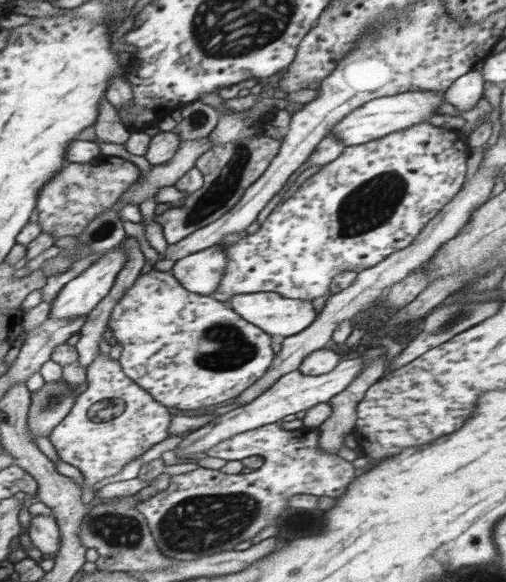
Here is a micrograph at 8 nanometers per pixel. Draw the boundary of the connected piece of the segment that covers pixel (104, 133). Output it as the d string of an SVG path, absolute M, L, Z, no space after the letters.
M105 97L100 99L98 118L93 126L98 139L114 144L125 144L133 132L122 123L116 107L110 104Z

